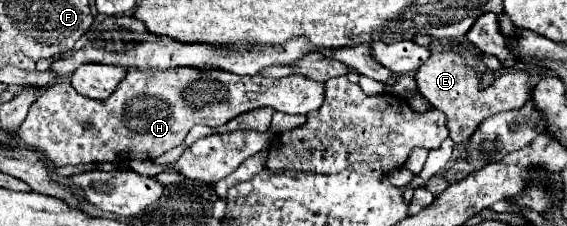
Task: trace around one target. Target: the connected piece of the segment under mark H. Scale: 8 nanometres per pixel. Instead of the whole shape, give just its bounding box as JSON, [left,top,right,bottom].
[16,67,324,167]

